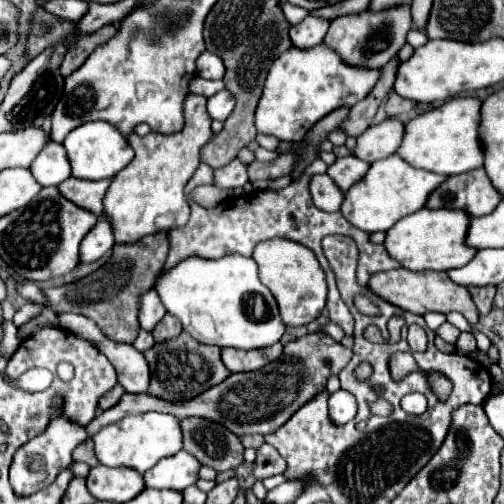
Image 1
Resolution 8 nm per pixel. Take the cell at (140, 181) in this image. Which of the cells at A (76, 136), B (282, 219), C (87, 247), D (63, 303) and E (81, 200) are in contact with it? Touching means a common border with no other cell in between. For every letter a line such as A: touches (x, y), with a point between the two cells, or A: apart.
A: touches (129, 162)
B: touches (183, 224)
C: touches (110, 228)
D: touches (138, 240)
E: touches (103, 196)

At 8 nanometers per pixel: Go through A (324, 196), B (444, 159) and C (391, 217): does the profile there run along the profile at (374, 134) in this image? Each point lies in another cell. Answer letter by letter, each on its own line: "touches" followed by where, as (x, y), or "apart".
A: apart
B: touches (401, 138)
C: touches (382, 158)

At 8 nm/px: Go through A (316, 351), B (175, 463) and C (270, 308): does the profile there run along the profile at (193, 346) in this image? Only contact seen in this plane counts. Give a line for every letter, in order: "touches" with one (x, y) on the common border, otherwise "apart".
A: touches (191, 398)
B: apart
C: touches (199, 340)

